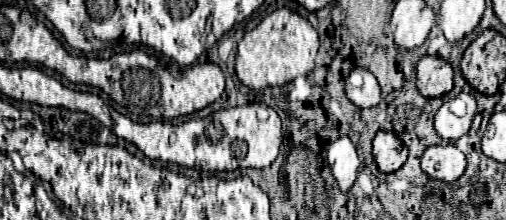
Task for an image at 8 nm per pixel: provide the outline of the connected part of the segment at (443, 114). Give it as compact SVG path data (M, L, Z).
M460 93L454 99L444 101L434 117L434 127L440 137L456 141L470 131L476 113L476 99L470 93Z

